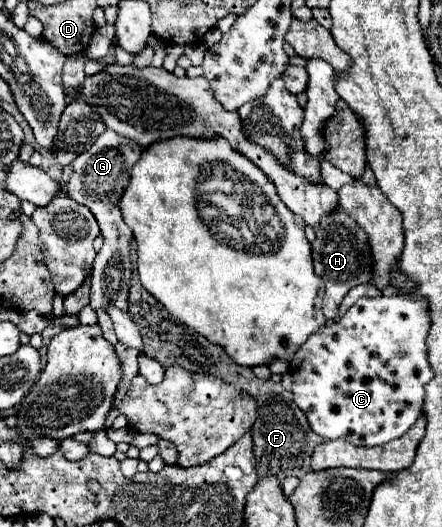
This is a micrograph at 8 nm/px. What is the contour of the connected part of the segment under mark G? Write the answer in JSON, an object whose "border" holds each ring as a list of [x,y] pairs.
{"border":[[[106,129],[96,143],[78,155],[72,161],[74,173],[72,179],[68,181],[68,195],[76,199],[78,203],[86,205],[98,225],[100,233],[104,235],[104,247],[96,255],[94,269],[92,269],[92,279],[90,279],[90,307],[92,309],[106,309],[110,305],[128,311],[128,285],[130,285],[130,275],[132,275],[132,263],[130,263],[130,241],[132,241],[132,231],[124,223],[120,209],[118,209],[118,197],[122,195],[122,189],[126,189],[126,181],[130,177],[130,169],[134,161],[138,161],[142,153],[142,147],[134,141],[128,141],[126,137],[120,137],[118,133]]]}

